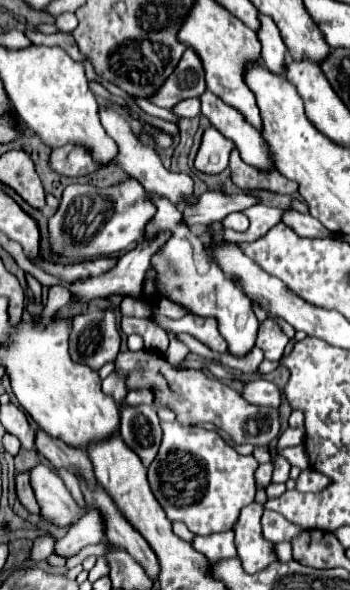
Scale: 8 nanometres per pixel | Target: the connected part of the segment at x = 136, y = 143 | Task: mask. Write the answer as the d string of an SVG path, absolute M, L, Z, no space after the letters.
M101 105L101 119L103 119L103 129L105 133L115 139L117 147L119 147L119 153L113 161L109 161L109 165L117 165L121 167L127 177L131 179L137 179L145 191L153 191L161 197L167 197L171 203L177 203L177 207L181 207L181 199L185 199L185 195L191 195L193 193L193 179L189 175L183 175L183 173L173 173L169 169L163 167L161 159L159 159L159 153L157 153L157 147L153 143L143 143L139 135L133 133L127 117L115 109L111 109L109 105Z

